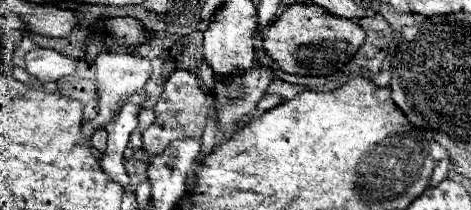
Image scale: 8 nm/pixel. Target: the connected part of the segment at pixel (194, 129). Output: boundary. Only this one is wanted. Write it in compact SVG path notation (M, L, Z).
M174 70L174 74L166 80L164 92L154 106L156 122L142 132L144 150L150 156L160 154L170 142L178 138L202 138L204 124L206 124L206 112L208 112L208 96L204 94L198 78L186 70Z

